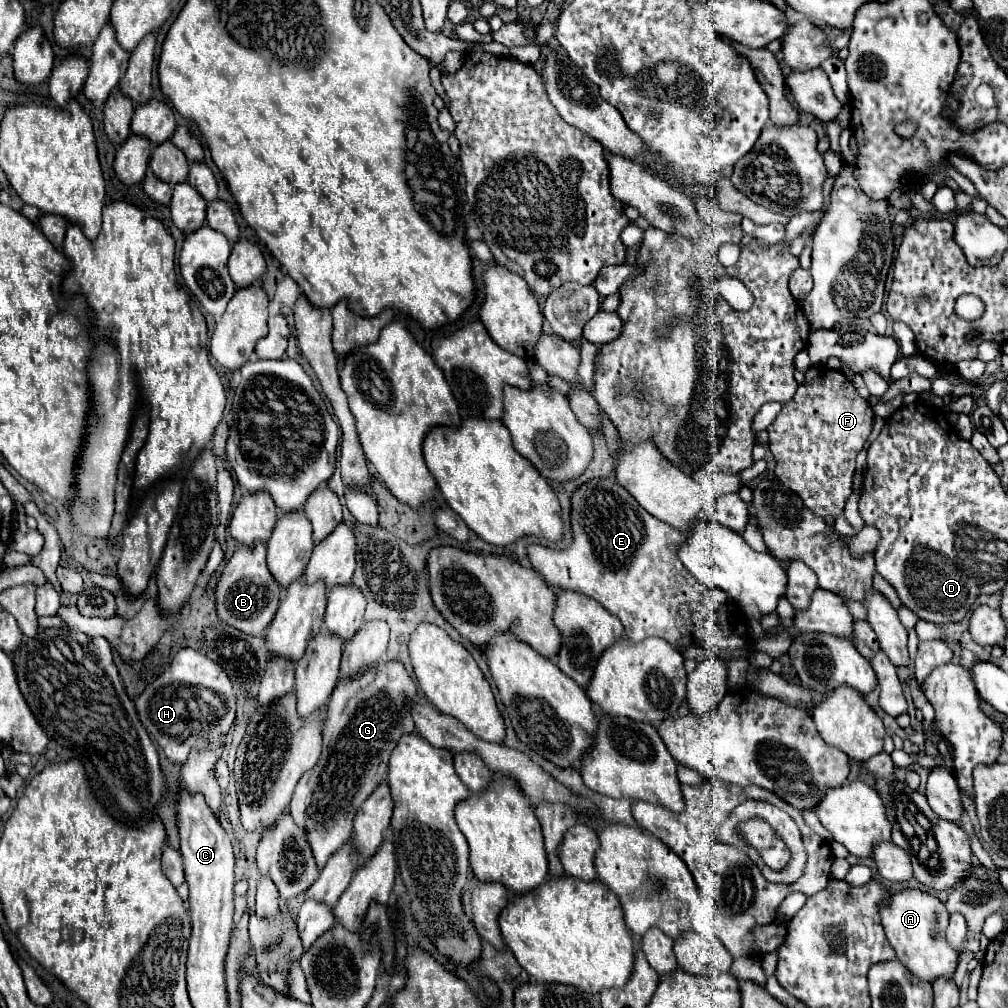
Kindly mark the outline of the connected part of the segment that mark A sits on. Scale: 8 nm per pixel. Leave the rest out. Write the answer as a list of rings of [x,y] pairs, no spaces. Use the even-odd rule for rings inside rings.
[[[902,888],[890,894],[884,906],[880,906],[882,926],[886,930],[888,942],[896,950],[898,960],[908,966],[912,974],[922,980],[934,982],[938,976],[954,974],[958,966],[958,954],[946,942],[946,928],[950,914],[944,908],[944,902],[928,892],[916,888]]]

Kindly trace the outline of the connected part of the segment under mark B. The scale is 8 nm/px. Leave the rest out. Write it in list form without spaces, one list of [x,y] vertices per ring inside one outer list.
[[[258,544],[254,550],[238,546],[218,576],[214,596],[220,622],[234,626],[246,634],[262,634],[272,622],[282,598],[282,590],[266,566],[266,546]]]

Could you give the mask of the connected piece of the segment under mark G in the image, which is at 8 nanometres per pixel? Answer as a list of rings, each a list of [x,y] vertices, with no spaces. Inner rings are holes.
[[[380,662],[360,678],[340,680],[328,702],[322,726],[322,752],[312,770],[302,774],[296,784],[290,816],[304,828],[318,872],[340,846],[352,836],[352,818],[356,808],[372,794],[388,772],[388,758],[396,742],[406,732],[416,732],[410,708],[404,698],[418,700],[418,688],[410,674],[398,662]]]

